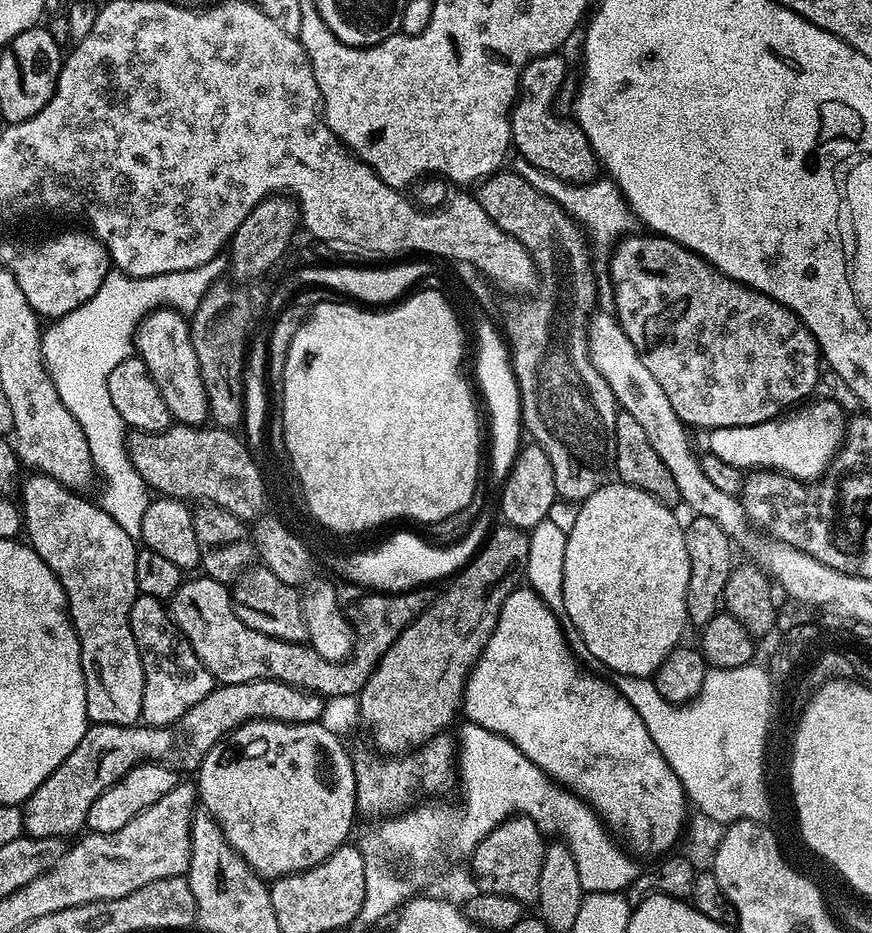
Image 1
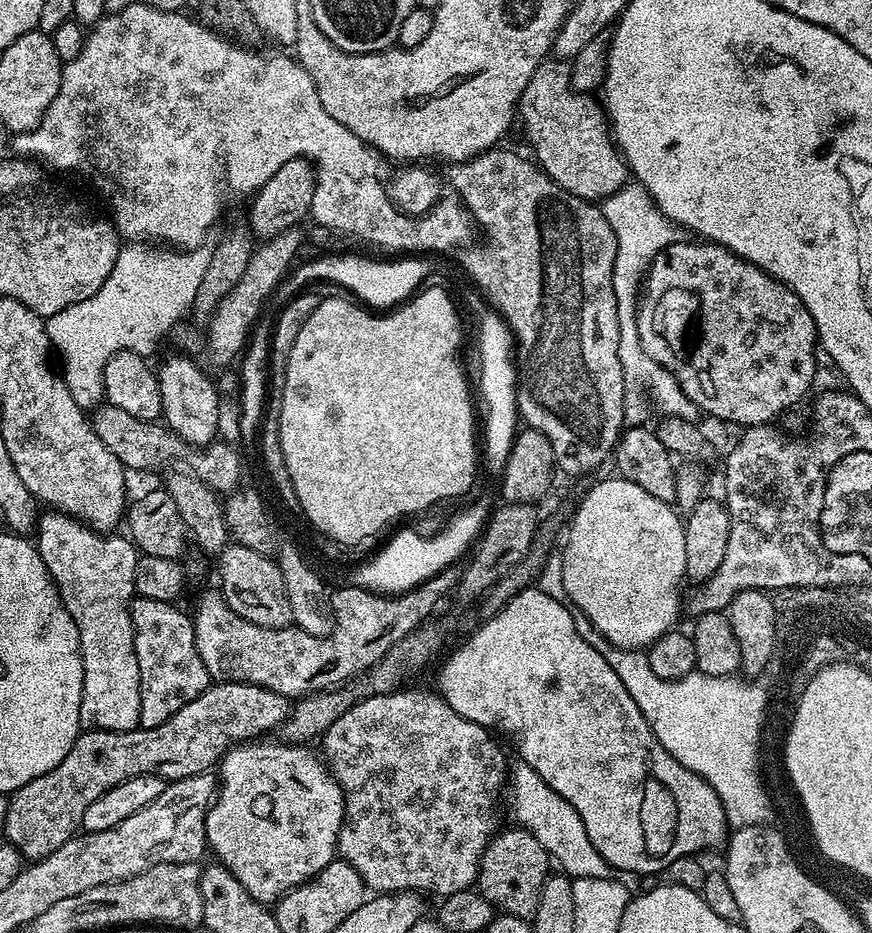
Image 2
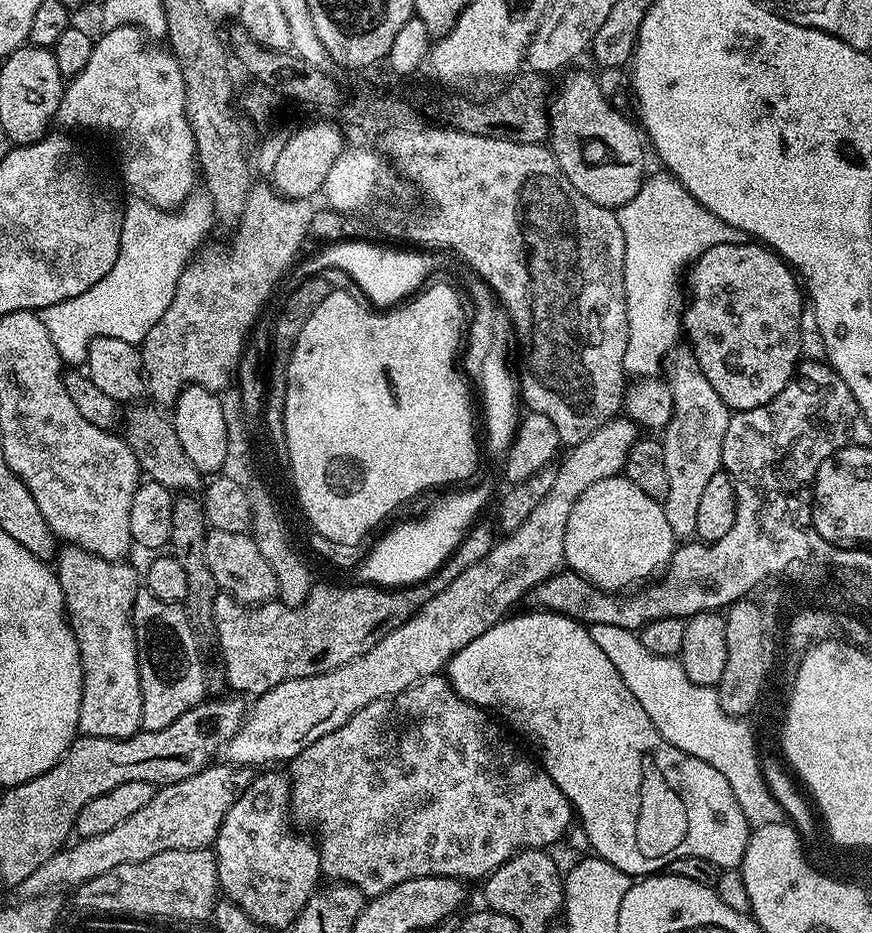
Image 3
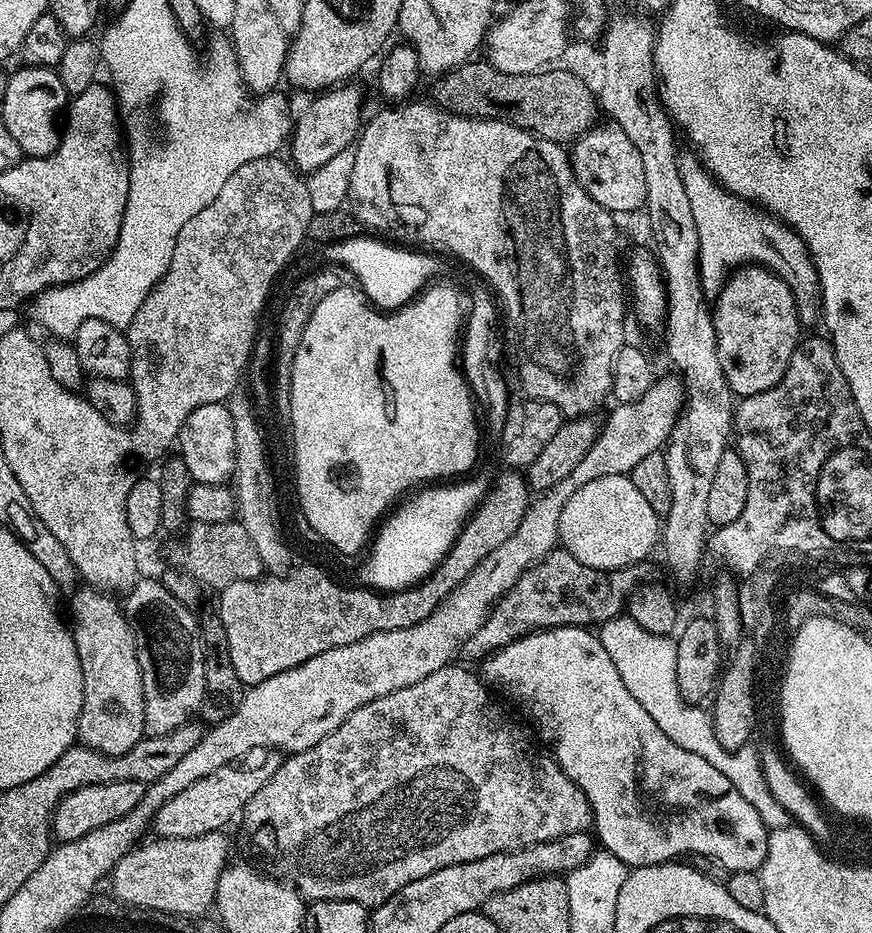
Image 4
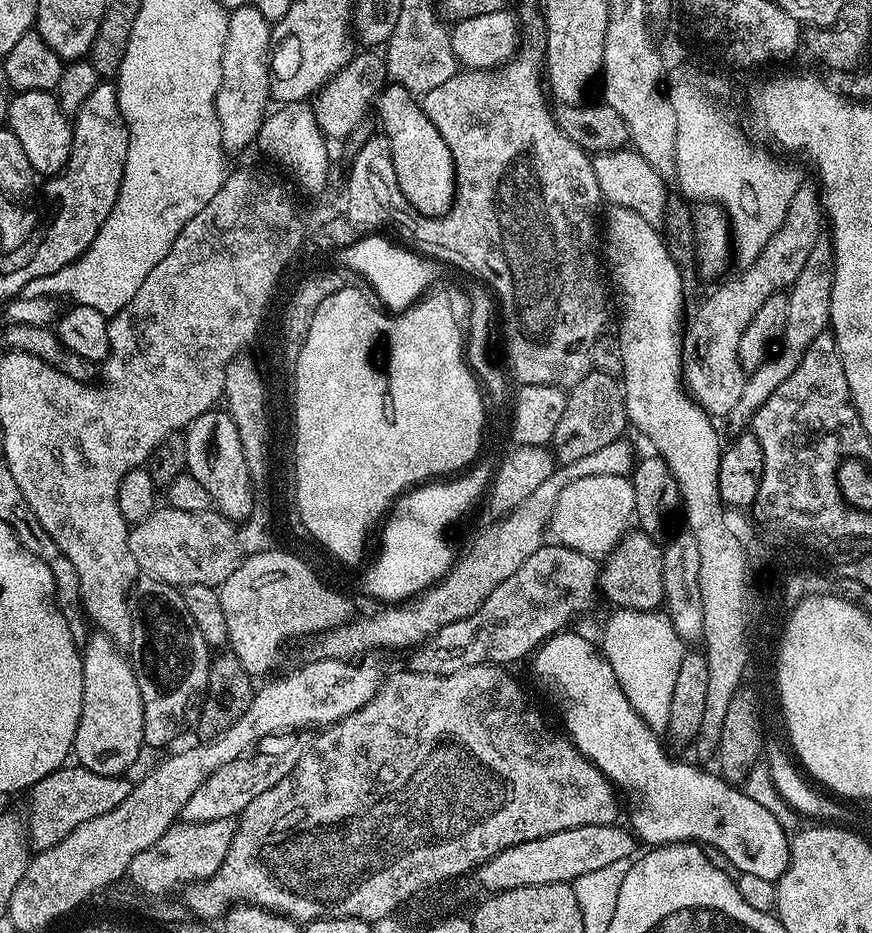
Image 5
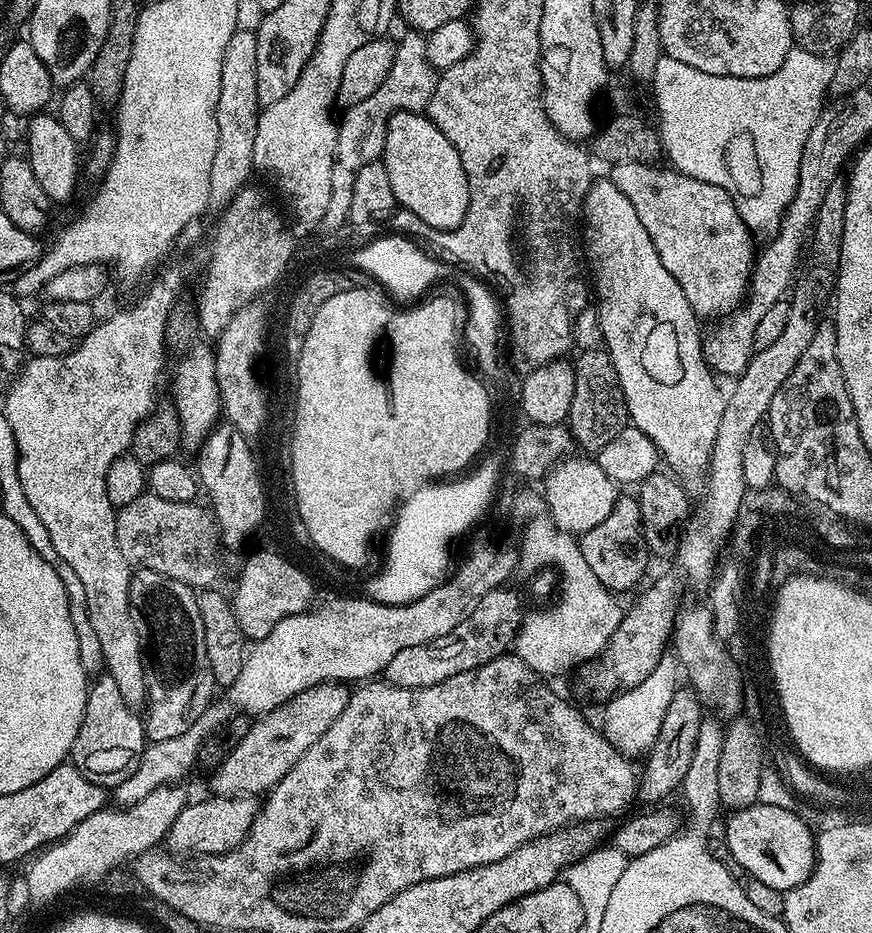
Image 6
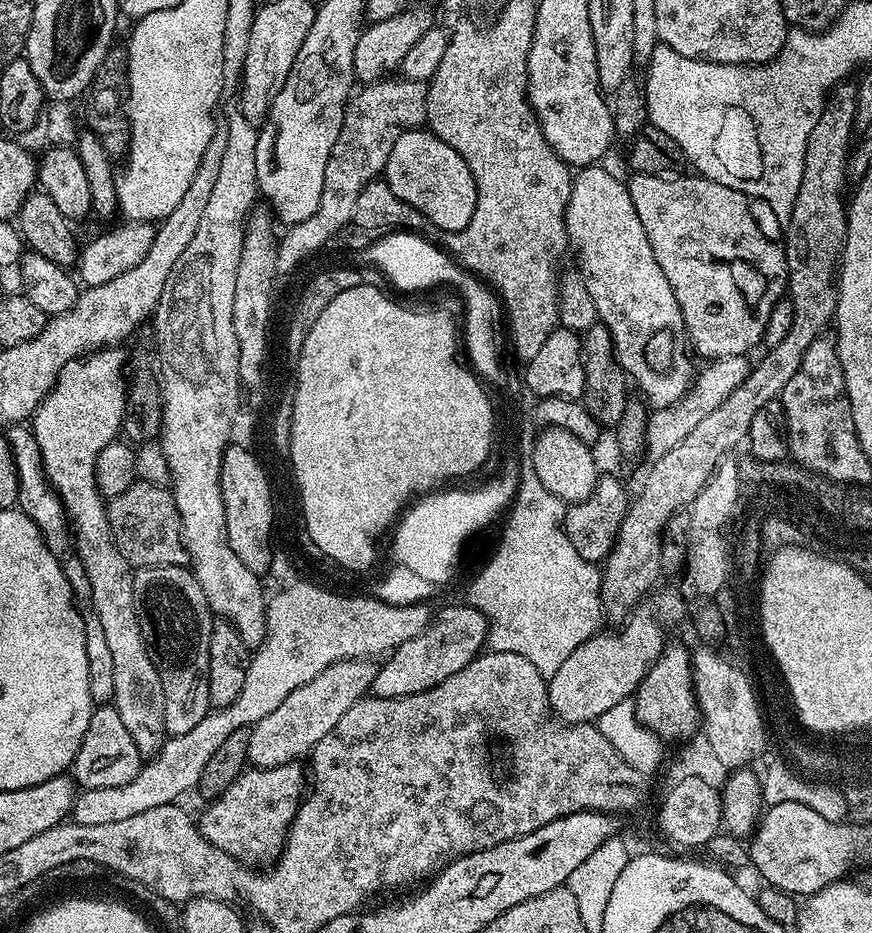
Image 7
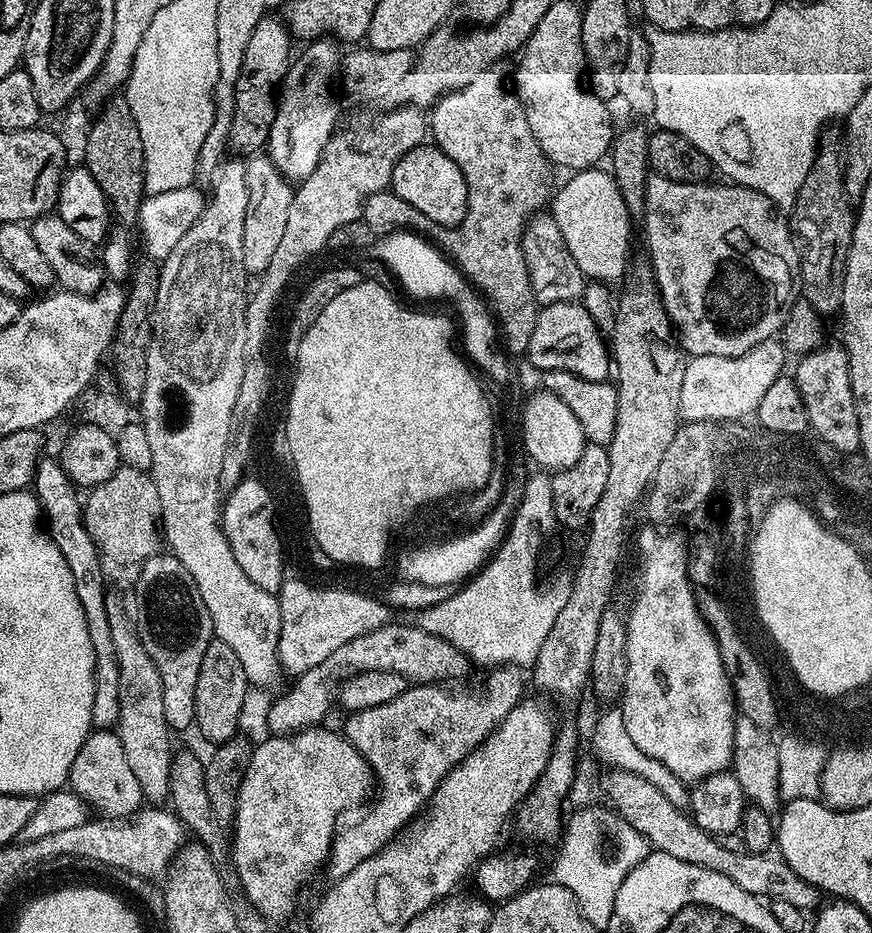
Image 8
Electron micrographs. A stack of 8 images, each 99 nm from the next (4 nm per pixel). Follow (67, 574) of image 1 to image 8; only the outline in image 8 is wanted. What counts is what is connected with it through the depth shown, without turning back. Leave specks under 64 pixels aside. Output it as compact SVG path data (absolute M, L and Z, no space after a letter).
M112 730L89 732L82 750L78 750L78 758L74 758L74 766L70 766L67 787L93 809L100 808L101 817L115 821L131 818L145 803L142 786L138 786L138 778L130 771L119 735Z

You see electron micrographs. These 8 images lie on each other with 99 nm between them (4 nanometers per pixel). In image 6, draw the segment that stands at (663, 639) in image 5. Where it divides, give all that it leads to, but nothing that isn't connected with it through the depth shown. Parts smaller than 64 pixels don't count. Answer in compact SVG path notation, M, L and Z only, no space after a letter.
M665 654L654 666L650 678L638 682L638 686L625 688L615 693L607 701L604 708L604 724L602 731L608 741L626 757L643 757L654 746L654 738L658 738L658 730L662 727L662 717L666 714L666 706L670 706L670 698L674 698L678 681L676 681L678 664L671 655Z

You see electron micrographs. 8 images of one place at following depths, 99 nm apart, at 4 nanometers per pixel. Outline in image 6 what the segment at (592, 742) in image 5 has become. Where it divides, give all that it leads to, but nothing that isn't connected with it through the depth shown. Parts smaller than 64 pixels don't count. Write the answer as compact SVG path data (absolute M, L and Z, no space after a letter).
M757 802L749 808L738 808L731 813L728 825L722 831L722 836L730 848L739 865L744 867L745 873L758 882L766 882L766 886L774 886L774 890L785 894L791 888L797 888L810 874L816 865L816 836L813 829L808 827L808 821L800 815L799 811L782 810L778 806L770 806Z

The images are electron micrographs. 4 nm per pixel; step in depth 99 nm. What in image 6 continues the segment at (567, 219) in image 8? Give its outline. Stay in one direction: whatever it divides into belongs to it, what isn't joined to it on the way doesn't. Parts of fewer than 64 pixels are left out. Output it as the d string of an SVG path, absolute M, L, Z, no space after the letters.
M610 178L593 179L586 194L582 209L582 248L591 279L592 276L596 279L594 296L600 299L598 315L604 335L603 347L610 354L610 362L614 362L631 427L642 430L642 434L654 442L663 463L668 463L667 467L677 477L685 481L696 480L699 476L701 479L708 471L714 438L718 438L718 422L722 422L726 396L720 393L717 377L704 358L701 321L690 302L686 302L686 294L682 294L682 286L678 286L674 274L662 266L662 258L658 258L650 234L646 234L646 226L638 219L638 210L630 206L626 194L622 194Z

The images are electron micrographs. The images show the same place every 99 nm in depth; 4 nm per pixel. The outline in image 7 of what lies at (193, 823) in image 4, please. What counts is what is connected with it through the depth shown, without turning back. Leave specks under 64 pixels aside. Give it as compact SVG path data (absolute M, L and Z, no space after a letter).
M375 659L343 660L334 666L326 666L318 678L306 682L306 686L298 686L278 710L270 710L266 718L262 718L250 729L250 750L248 764L257 768L273 768L299 761L299 756L307 757L312 748L330 730L334 730L338 718L354 706L361 698L369 695L378 667Z

